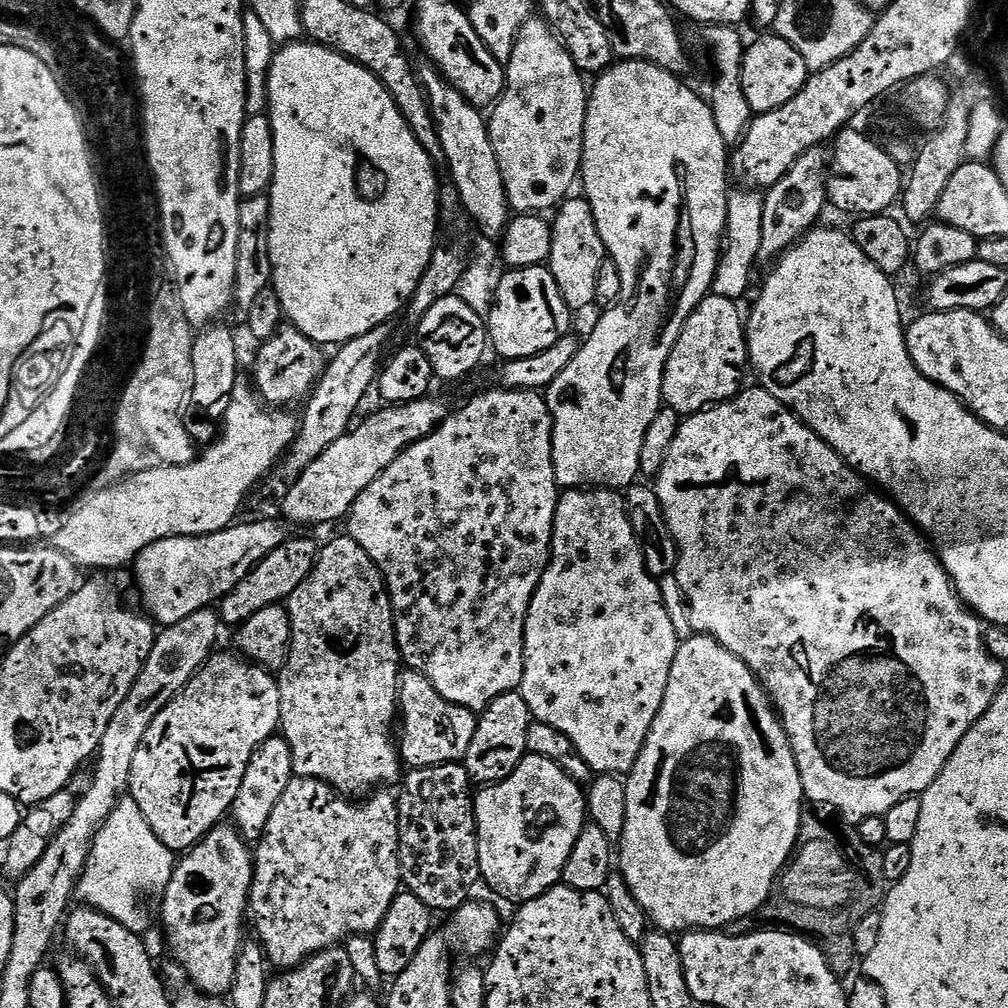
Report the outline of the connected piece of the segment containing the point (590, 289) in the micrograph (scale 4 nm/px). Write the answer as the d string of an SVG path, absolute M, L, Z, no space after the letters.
M565 199L555 213L556 220L551 221L552 249L546 264L552 269L554 278L562 290L562 298L568 303L573 313L580 314L583 308L596 304L598 278L606 259L602 234L598 230L595 212L587 199Z

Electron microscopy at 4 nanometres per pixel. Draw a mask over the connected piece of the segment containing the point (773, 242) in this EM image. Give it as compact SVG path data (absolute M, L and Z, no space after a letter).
M823 147L812 148L783 176L774 187L763 193L762 246L758 246L758 261L771 265L780 259L789 248L799 244L813 228L821 223L824 207L829 207L828 178L830 156Z

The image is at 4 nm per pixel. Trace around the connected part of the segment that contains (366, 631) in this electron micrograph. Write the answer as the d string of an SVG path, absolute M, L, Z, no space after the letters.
M341 534L337 540L332 540L325 548L323 545L323 547L319 549L316 564L312 568L312 573L304 579L302 586L298 586L298 590L294 590L292 597L286 601L286 607L288 609L288 616L292 620L292 643L288 645L288 659L285 660L284 667L278 676L280 681L280 728L282 729L284 739L288 741L288 745L292 751L292 757L294 758L294 766L292 767L293 773L295 773L296 776L305 776L306 778L314 778L315 780L326 782L345 798L364 798L369 794L375 793L377 790L383 789L385 786L392 786L388 784L399 785L402 780L402 771L400 772L400 768L402 769L402 759L397 741L394 739L394 729L397 727L398 713L400 711L402 661L400 659L400 648L396 644L396 615L392 613L392 593L388 591L388 586L384 583L384 575L382 575L375 562L370 558L370 554L366 554L366 550L362 550L362 546L358 546L358 542L354 542L351 536L347 534Z

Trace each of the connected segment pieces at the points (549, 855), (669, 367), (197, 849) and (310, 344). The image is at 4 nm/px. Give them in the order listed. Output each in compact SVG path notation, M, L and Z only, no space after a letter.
M529 754L517 766L514 774L510 774L510 778L481 787L474 799L478 862L485 885L488 883L494 891L501 892L508 900L523 902L538 898L561 883L574 842L578 842L586 823L586 792L577 781L550 758Z
M709 294L684 323L684 329L666 362L662 397L663 403L680 413L681 417L723 404L742 391L744 367L747 369L750 361L746 320L743 315L740 317L740 307L730 298Z
M228 822L211 828L192 849L179 857L170 878L170 886L166 886L162 894L164 905L158 908L158 914L161 919L164 918L164 936L168 939L168 948L173 958L188 971L193 984L191 987L197 993L224 998L232 991L239 950L246 939L244 915L247 917L250 912L255 869L254 852L249 841Z
M291 326L281 327L269 340L263 341L259 348L256 369L253 370L251 379L261 401L268 406L292 406L288 404L296 404L299 400L307 401L324 375L325 349Z

